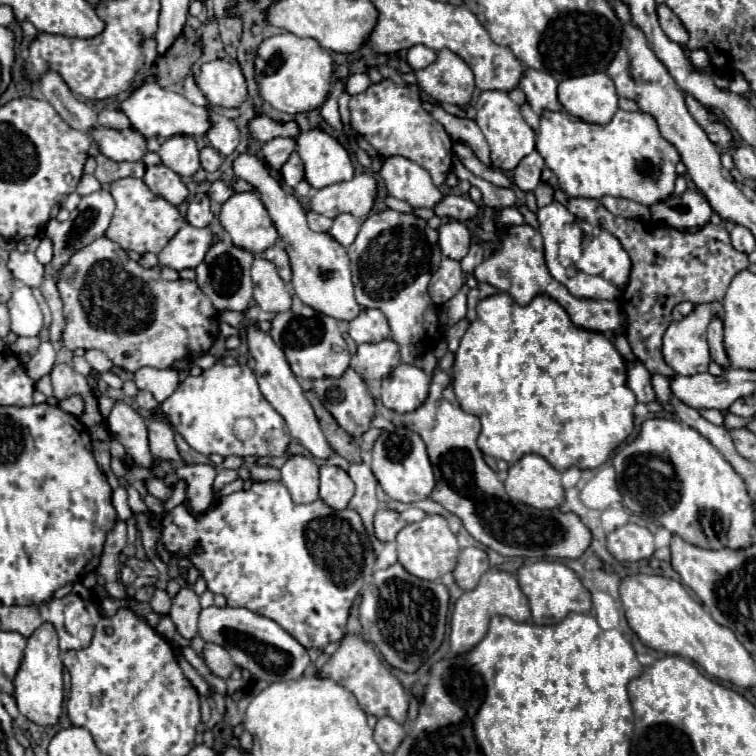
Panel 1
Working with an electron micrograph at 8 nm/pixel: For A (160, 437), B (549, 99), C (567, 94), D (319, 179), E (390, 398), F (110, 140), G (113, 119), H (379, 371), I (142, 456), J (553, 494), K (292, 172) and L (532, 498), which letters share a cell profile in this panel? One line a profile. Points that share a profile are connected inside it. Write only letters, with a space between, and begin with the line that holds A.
A
B
C
D
E
F
G
H
I
J L
K

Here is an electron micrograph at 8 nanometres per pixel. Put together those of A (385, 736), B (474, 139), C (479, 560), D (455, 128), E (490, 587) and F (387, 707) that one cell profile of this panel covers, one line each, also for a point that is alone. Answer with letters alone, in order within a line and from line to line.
A
B D
C
E
F

